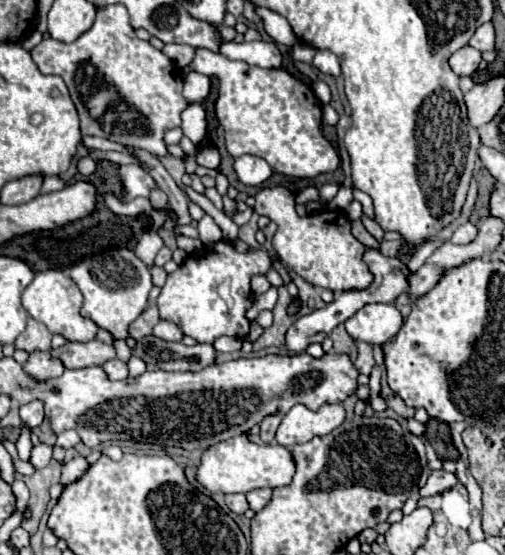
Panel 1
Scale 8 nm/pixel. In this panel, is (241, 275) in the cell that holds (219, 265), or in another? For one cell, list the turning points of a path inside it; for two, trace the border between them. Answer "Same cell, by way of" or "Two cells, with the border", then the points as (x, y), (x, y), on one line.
Same cell, by way of (229, 270)

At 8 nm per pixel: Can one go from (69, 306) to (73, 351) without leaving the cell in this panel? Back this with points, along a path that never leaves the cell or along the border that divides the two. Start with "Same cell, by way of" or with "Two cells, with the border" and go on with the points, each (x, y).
Two cells, with the border (69, 341), (84, 343), (90, 342), (90, 340), (97, 339)

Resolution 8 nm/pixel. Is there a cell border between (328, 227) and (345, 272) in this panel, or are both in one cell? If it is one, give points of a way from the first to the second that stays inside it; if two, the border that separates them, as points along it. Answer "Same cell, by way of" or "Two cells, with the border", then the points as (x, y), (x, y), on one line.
Same cell, by way of (342, 249)

